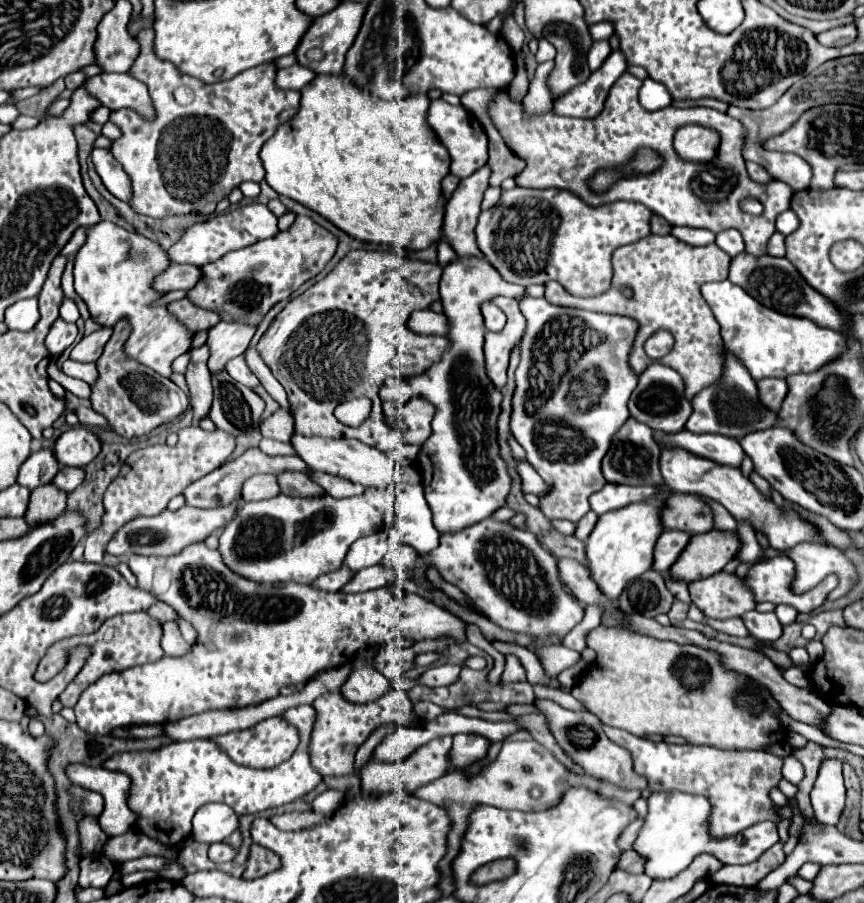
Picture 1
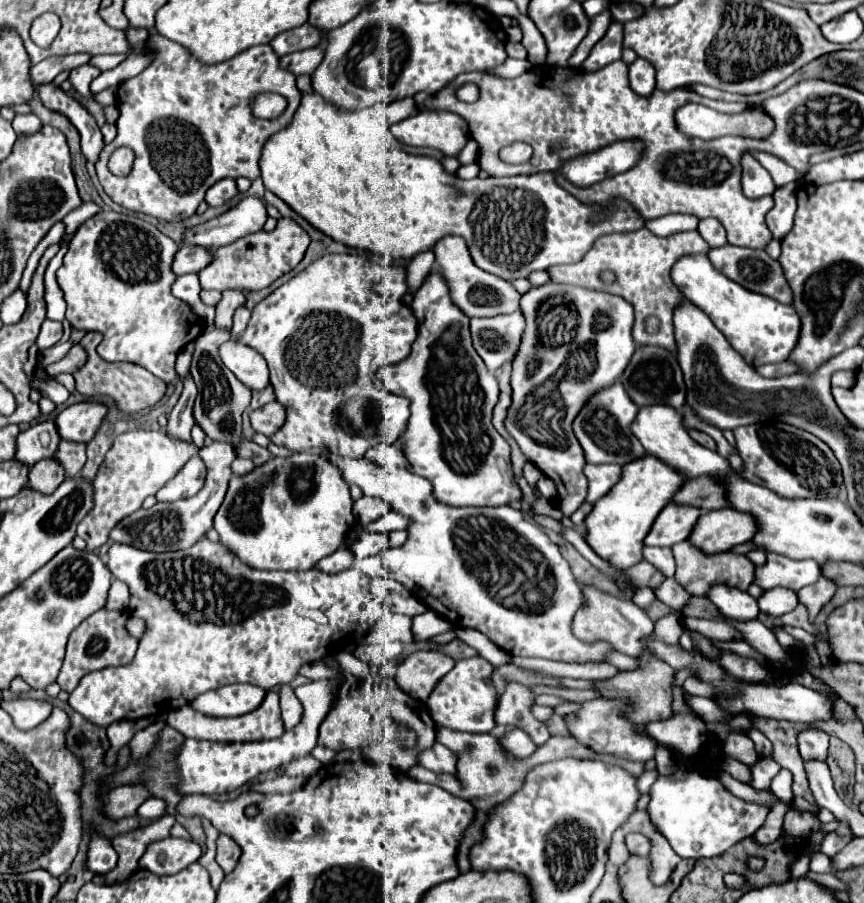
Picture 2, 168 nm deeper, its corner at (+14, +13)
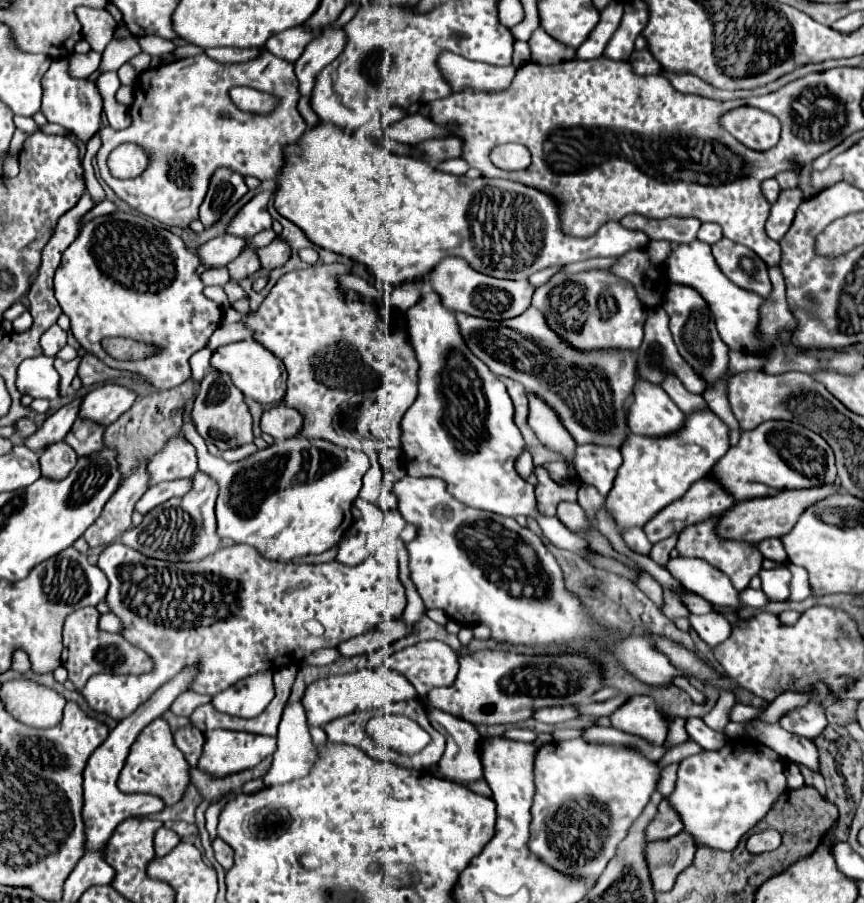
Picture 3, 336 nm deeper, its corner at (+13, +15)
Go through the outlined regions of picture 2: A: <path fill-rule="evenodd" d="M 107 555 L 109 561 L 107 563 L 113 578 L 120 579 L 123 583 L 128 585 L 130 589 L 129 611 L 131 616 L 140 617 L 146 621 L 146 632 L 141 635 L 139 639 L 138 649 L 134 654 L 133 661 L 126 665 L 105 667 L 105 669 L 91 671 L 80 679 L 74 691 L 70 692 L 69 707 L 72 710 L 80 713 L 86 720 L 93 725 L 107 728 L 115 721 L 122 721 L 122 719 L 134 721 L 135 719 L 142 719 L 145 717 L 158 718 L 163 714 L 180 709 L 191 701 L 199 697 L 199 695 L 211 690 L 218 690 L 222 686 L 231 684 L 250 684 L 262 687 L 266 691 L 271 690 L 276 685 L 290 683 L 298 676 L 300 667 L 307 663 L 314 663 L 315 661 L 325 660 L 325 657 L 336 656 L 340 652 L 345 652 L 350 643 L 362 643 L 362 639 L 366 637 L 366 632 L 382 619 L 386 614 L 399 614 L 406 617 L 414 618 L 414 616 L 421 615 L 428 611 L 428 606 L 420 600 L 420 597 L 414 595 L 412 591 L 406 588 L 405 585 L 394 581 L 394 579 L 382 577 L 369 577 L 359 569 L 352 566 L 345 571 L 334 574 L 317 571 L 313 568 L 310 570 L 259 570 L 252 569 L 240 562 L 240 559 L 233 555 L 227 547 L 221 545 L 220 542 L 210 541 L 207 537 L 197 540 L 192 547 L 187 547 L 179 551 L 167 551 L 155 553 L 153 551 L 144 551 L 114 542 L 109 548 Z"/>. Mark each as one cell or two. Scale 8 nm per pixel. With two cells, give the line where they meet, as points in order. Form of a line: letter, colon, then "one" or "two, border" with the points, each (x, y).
A: one

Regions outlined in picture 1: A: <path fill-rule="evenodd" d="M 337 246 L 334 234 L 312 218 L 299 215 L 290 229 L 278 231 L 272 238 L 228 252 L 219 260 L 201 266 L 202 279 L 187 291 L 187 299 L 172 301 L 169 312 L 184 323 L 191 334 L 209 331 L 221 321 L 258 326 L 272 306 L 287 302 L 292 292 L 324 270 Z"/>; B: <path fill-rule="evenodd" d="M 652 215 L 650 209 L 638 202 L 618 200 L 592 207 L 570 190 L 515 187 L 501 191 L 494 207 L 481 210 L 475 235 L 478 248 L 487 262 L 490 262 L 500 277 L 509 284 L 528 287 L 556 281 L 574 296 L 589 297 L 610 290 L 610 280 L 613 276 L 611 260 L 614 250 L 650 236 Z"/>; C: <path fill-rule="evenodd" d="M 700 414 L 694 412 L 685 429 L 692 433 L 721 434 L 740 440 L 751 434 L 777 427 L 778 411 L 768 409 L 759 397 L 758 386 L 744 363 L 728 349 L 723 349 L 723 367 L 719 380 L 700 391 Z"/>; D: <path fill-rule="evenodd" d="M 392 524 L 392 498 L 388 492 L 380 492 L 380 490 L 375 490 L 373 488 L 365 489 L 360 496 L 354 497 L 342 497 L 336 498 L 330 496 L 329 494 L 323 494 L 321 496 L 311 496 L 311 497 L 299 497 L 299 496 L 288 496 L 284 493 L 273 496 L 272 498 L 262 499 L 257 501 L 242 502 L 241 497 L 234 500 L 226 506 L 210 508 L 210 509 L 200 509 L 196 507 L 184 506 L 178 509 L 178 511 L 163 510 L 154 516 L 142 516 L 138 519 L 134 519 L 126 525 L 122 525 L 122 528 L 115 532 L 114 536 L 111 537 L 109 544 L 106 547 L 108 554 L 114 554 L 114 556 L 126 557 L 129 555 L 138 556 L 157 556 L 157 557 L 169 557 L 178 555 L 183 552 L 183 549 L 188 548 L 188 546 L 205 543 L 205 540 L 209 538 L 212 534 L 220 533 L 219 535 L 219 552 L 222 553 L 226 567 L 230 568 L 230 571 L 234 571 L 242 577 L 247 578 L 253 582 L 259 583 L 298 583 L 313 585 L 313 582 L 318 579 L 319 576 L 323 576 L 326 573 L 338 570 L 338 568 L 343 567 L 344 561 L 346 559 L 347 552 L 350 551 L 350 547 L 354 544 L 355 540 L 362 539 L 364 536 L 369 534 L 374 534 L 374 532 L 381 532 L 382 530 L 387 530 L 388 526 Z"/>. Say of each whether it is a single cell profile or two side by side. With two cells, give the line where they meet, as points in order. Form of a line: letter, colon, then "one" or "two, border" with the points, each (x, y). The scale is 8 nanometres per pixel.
A: two, border (187, 299), (200, 307), (215, 311), (223, 320)
B: one
C: one
D: two, border (242, 502), (233, 518), (219, 532)

